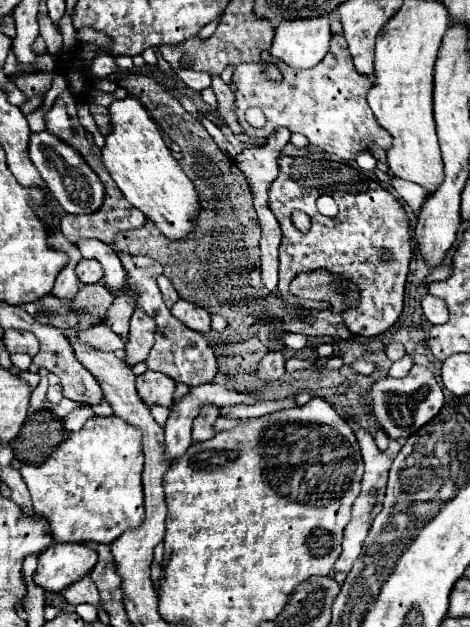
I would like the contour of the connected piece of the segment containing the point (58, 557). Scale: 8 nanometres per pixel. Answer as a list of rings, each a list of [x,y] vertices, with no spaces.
[[[53,542],[45,552],[41,552],[33,580],[49,592],[61,592],[87,576],[95,564],[97,552],[87,544]]]

